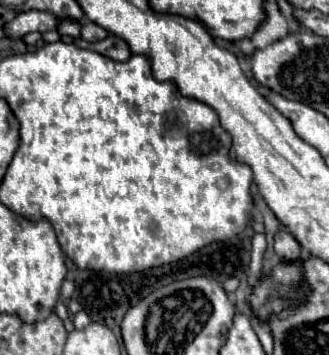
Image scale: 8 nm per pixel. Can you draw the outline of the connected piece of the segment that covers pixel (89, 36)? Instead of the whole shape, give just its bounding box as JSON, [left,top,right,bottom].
[81,20,107,42]

